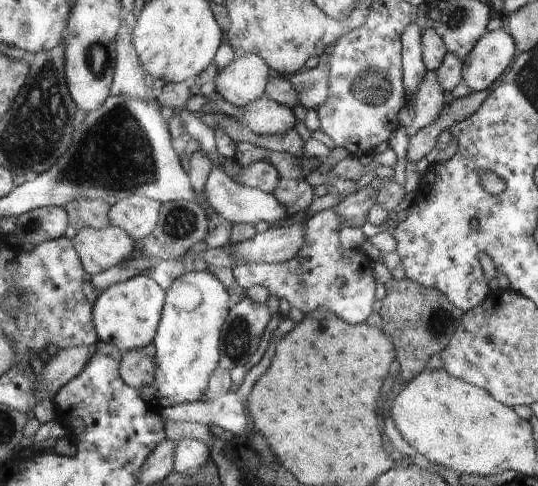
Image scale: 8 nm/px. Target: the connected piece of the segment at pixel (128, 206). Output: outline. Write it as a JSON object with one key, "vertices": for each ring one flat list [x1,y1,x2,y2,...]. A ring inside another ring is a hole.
{"vertices":[[131,195,110,206,111,225,126,230,135,242,142,243,153,232,162,203,141,195]]}

